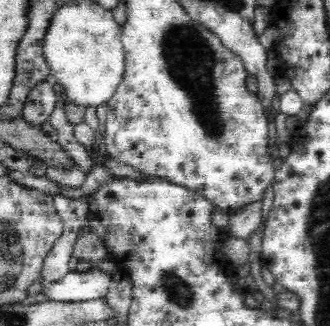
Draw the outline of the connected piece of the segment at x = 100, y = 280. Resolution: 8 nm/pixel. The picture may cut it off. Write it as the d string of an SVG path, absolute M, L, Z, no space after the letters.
M94 270L88 273L68 272L62 280L50 283L43 292L48 301L56 303L87 302L106 297L115 277Z

